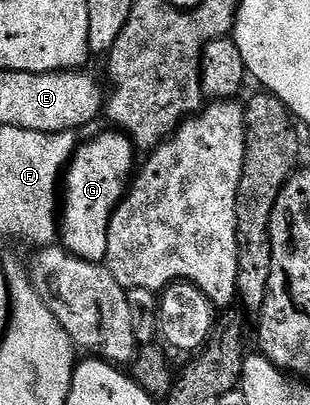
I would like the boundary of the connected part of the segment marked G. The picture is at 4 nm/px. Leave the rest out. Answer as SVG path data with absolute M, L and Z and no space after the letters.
M108 129L88 142L85 140L77 148L66 171L60 207L63 248L85 261L101 264L105 260L111 217L129 190L136 155L136 146L129 134L116 129Z

